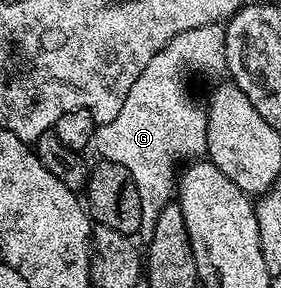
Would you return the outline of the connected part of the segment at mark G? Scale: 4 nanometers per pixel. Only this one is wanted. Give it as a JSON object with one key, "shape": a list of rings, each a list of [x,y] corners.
{"shape":[[[217,23],[215,25],[203,25],[202,27],[194,27],[190,31],[182,31],[176,38],[169,43],[162,51],[158,51],[158,55],[154,55],[154,59],[150,59],[150,63],[146,63],[146,68],[142,71],[142,75],[138,75],[138,79],[134,79],[134,87],[130,87],[130,92],[126,94],[126,103],[122,103],[122,111],[118,111],[115,119],[110,119],[110,123],[96,126],[96,135],[94,138],[94,149],[100,152],[99,156],[105,161],[113,161],[114,163],[122,163],[122,167],[126,167],[126,171],[130,171],[130,175],[134,179],[134,183],[138,187],[138,195],[142,199],[142,223],[141,230],[151,231],[154,223],[160,214],[160,208],[169,204],[174,197],[174,173],[172,177],[172,168],[176,165],[176,156],[179,153],[196,153],[192,155],[200,155],[208,148],[206,143],[206,123],[208,122],[208,110],[203,104],[200,105],[187,93],[188,85],[184,82],[184,72],[187,71],[188,65],[192,69],[200,69],[203,65],[208,65],[211,61],[216,63],[223,62],[224,52],[226,51],[226,35],[224,34],[225,26]]]}

